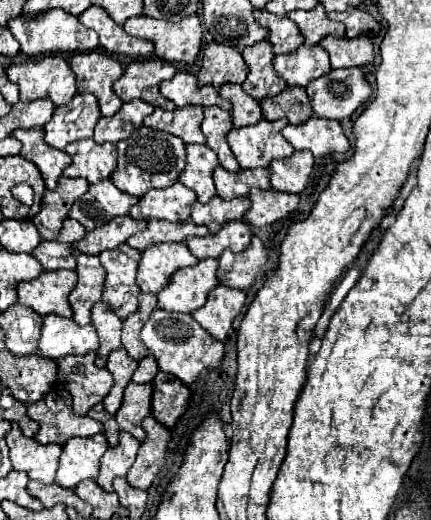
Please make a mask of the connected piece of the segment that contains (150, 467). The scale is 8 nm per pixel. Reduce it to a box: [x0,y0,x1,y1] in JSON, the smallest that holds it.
[127,415,171,489]

